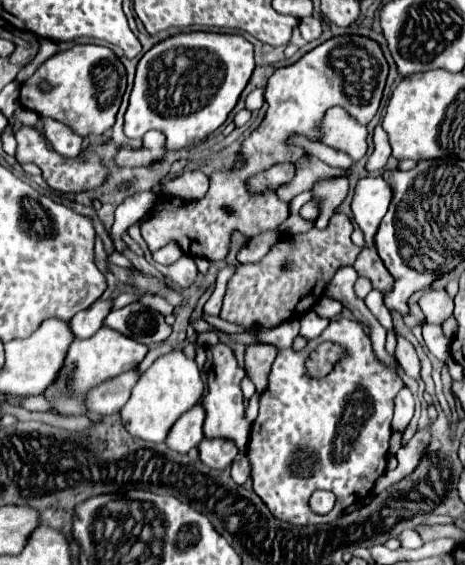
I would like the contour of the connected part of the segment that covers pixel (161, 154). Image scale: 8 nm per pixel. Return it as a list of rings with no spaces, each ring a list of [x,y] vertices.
[[[148,131],[142,139],[140,149],[118,150],[115,156],[115,164],[118,167],[150,167],[152,163],[164,161],[166,147],[164,147],[164,135],[160,131]]]

